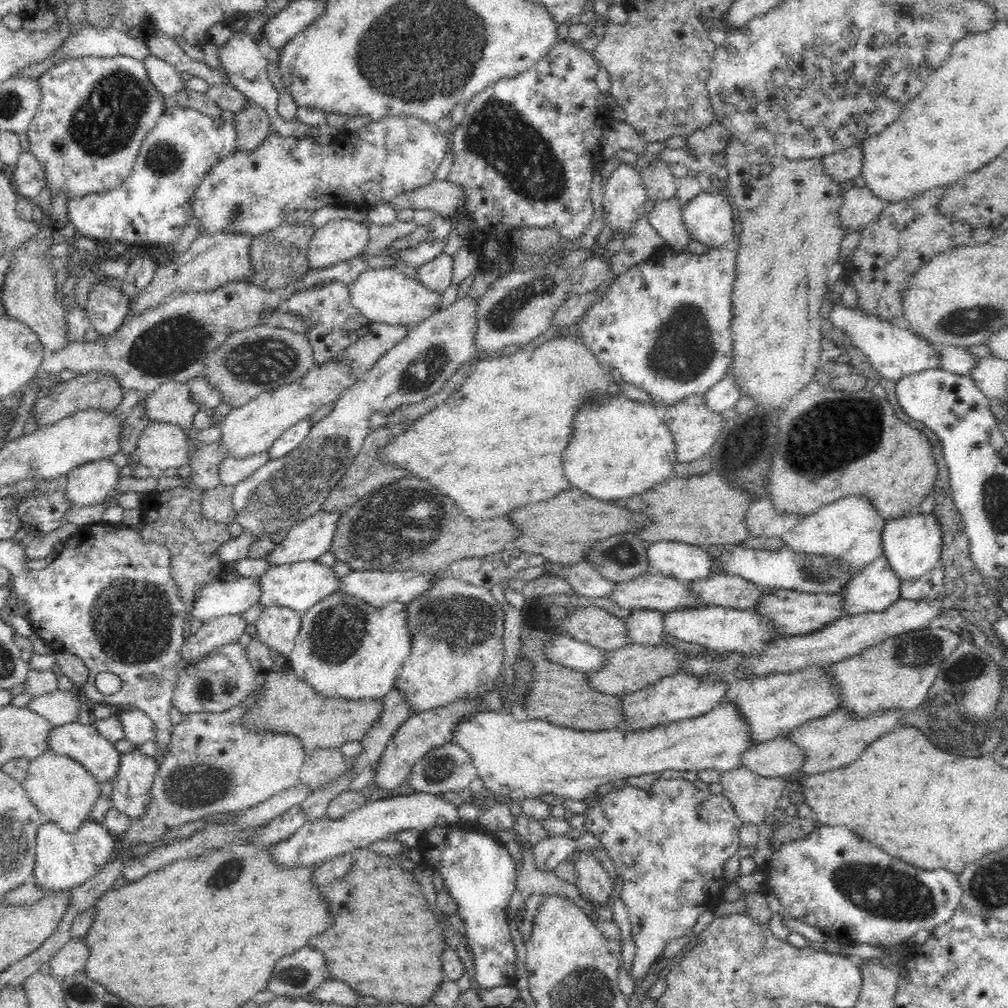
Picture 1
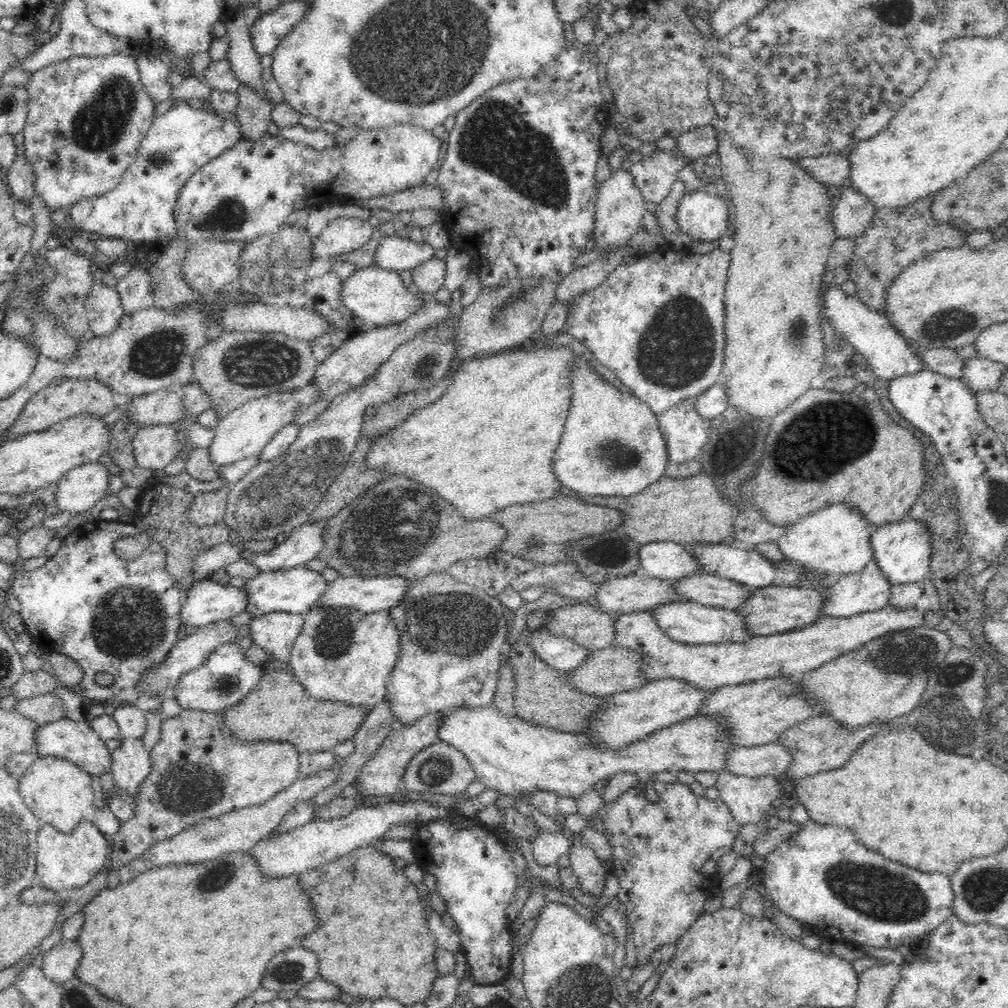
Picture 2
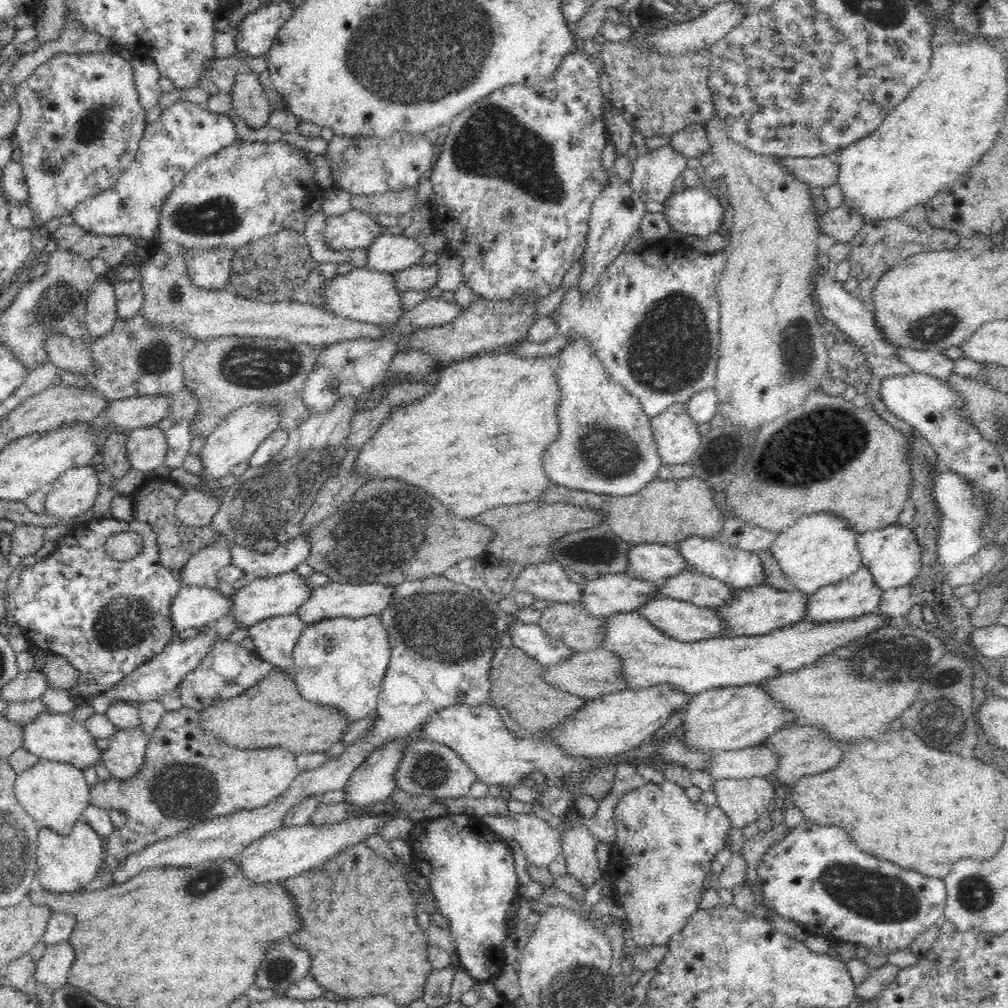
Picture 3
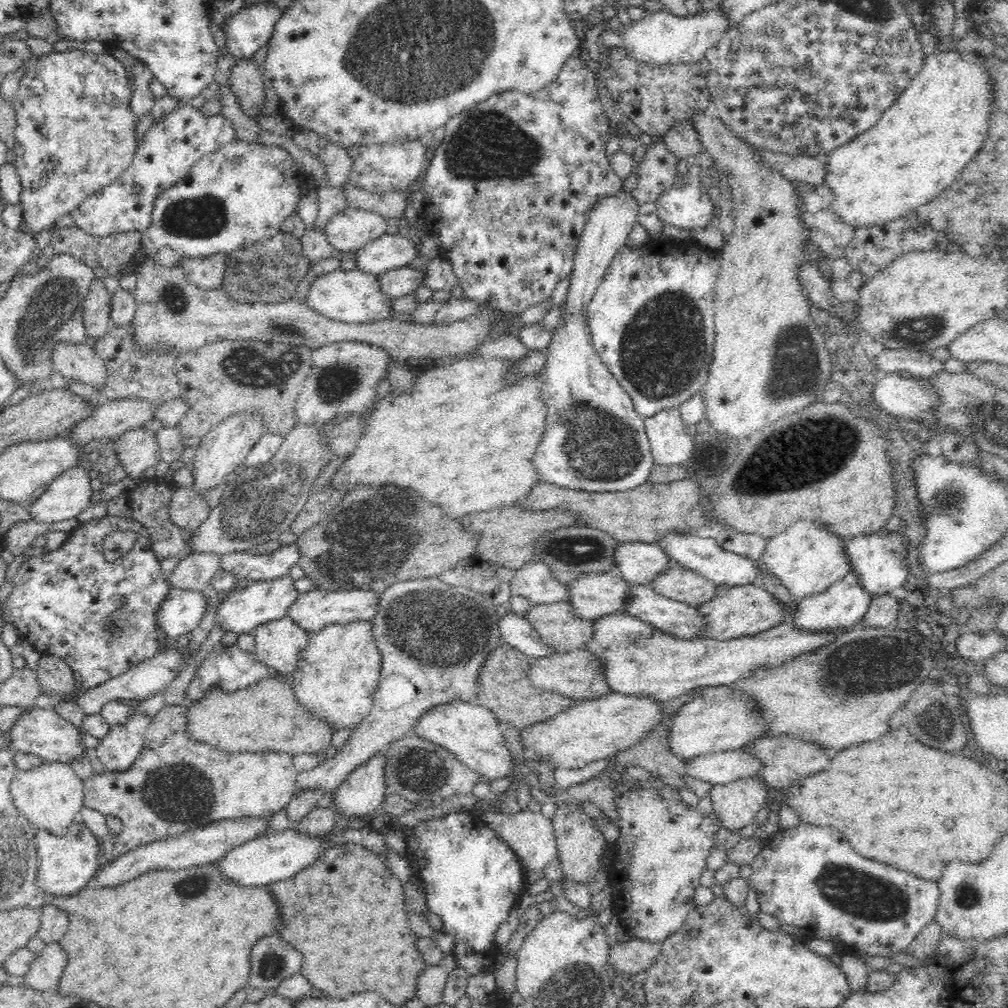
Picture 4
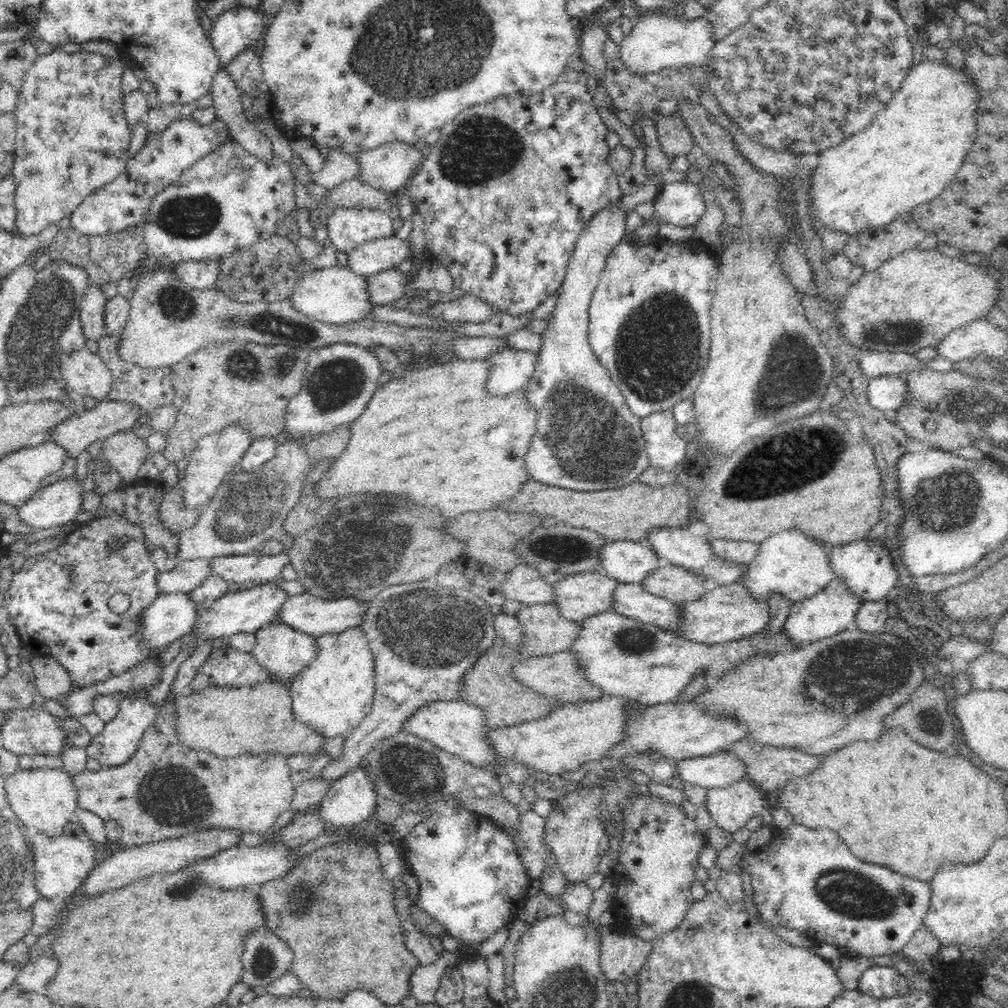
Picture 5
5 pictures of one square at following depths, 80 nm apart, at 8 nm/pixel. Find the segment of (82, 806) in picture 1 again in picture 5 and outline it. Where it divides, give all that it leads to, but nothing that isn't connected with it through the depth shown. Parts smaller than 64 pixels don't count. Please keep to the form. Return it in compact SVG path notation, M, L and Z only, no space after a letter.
M40 768L36 770L18 770L5 780L5 793L10 809L25 828L36 827L39 833L48 837L64 834L64 828L74 819L78 809L76 787L72 774L62 768Z

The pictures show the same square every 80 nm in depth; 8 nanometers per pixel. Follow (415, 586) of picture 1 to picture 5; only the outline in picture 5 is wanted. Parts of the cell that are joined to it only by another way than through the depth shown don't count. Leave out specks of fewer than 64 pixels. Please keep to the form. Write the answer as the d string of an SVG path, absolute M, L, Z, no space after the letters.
M306 592L289 596L283 605L280 614L276 614L275 622L285 622L286 626L316 638L324 634L338 634L348 628L358 627L368 610L368 602L360 602L355 598L326 600Z

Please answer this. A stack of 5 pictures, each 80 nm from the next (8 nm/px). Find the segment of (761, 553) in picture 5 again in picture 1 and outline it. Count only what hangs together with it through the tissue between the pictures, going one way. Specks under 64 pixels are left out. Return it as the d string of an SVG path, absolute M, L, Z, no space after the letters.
M865 496L842 498L821 506L816 512L801 518L792 530L783 534L783 544L794 552L833 556L839 558L852 571L858 571L883 554L881 532L888 520L884 520Z

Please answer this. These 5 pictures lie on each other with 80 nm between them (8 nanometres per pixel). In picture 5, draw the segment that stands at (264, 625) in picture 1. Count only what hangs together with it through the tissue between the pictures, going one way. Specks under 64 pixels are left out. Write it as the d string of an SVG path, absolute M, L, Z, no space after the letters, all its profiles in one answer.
M285 622L266 624L255 632L253 655L270 674L271 678L290 683L310 662L316 658L316 637L304 634L285 625Z

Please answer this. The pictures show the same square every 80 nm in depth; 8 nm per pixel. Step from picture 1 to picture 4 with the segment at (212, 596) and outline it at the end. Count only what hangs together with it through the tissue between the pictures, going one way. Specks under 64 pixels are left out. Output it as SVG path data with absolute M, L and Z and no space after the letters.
M172 589L160 603L156 612L157 625L168 644L182 634L189 634L204 618L208 605L198 590Z

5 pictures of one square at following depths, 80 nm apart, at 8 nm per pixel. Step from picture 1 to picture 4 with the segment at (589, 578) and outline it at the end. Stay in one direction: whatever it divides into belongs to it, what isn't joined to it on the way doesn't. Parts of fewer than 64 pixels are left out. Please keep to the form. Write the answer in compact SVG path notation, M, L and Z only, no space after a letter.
M532 560L515 569L510 588L512 595L527 598L536 605L569 600L566 583L558 582L548 564L540 560Z

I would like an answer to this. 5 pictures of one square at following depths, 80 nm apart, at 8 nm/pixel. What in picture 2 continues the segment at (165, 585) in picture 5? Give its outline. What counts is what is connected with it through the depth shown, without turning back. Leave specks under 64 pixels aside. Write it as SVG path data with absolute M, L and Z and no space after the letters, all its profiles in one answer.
M220 543L196 556L192 563L196 580L212 580L211 577L220 568L227 567L241 558L241 548L235 543Z

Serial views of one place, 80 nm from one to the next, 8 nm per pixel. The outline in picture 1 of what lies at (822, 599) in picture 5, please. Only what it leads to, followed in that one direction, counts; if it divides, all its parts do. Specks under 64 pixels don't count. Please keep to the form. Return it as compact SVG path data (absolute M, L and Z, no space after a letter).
M880 555L874 562L855 571L839 592L844 613L881 612L900 600L900 580L890 568L887 558Z

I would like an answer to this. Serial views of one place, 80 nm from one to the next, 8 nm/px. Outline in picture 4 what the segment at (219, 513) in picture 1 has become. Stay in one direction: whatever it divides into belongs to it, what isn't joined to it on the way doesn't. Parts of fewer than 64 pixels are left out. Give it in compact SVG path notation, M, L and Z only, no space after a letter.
M176 487L169 502L169 517L182 529L197 529L210 514L208 503L199 491Z

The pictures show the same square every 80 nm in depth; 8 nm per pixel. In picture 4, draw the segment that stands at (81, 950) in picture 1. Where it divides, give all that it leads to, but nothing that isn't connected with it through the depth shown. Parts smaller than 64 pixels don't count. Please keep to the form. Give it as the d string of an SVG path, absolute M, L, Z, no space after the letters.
M52 943L35 956L30 970L23 976L23 985L34 990L56 989L68 963L68 953L59 943Z

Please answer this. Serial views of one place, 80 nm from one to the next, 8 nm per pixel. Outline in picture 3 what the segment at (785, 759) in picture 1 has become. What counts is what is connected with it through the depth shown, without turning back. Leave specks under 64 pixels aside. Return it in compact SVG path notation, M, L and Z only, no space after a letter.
M764 744L740 750L713 752L704 772L722 778L768 777L777 767L777 754Z

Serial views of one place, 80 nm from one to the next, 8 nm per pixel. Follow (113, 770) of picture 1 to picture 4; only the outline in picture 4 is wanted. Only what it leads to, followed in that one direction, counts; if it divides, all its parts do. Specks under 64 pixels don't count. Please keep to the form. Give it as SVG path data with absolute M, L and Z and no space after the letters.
M37 706L26 709L9 730L11 748L24 754L38 755L46 763L68 763L83 752L90 755L92 751L80 741L80 731L54 710L44 710Z

